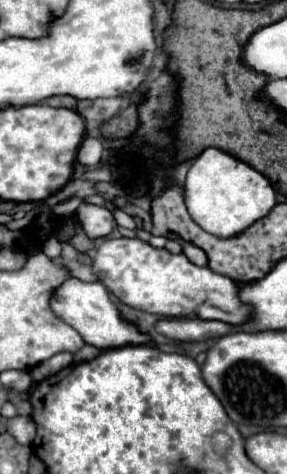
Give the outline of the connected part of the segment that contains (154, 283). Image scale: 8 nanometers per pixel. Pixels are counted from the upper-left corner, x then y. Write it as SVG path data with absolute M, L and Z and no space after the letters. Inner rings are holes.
M105 238L93 256L93 270L123 304L171 318L219 320L241 326L253 318L251 306L239 298L239 284L209 268L199 268L185 254L157 250L139 238Z

